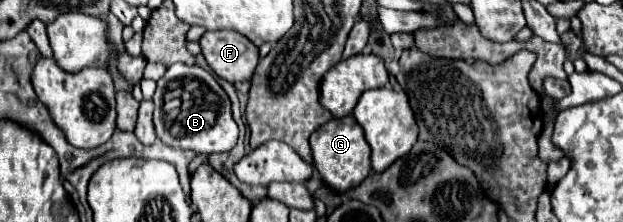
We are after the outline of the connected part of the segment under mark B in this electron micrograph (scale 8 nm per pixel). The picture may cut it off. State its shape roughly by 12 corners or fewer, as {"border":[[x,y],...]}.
{"border":[[199,65],[157,81],[153,125],[171,147],[231,151],[231,101]]}

